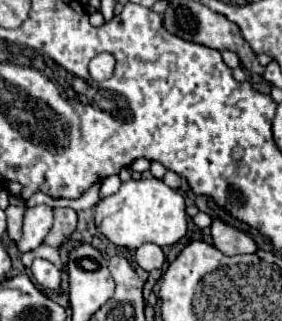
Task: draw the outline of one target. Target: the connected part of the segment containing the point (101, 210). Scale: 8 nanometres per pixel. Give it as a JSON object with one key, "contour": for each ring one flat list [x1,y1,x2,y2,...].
{"contour":[[129,179,115,195,109,195,95,205,95,225,117,247,137,249,143,243,167,247,177,243,187,233,185,199,161,179]]}

